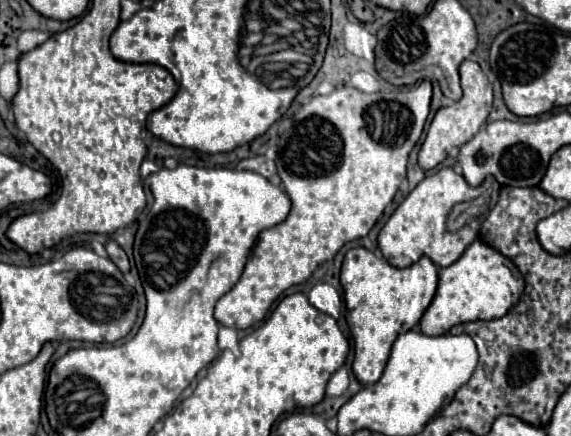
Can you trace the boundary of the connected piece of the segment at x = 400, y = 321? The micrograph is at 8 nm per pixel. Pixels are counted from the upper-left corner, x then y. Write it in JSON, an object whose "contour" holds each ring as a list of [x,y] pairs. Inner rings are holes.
{"contour":[[[354,247],[344,257],[340,284],[344,292],[346,321],[354,339],[352,371],[362,385],[370,385],[380,379],[396,335],[416,327],[422,313],[428,309],[438,287],[438,267],[430,257],[422,257],[406,269],[396,269],[366,247]]]}

